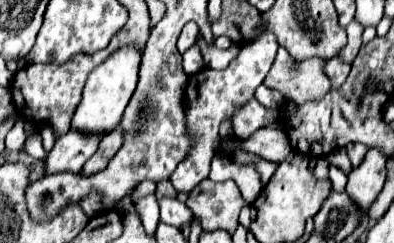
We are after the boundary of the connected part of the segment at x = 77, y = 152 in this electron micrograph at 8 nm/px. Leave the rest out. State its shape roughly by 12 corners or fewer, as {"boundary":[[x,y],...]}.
{"boundary":[[69,130],[47,154],[43,176],[79,174],[101,136]]}

